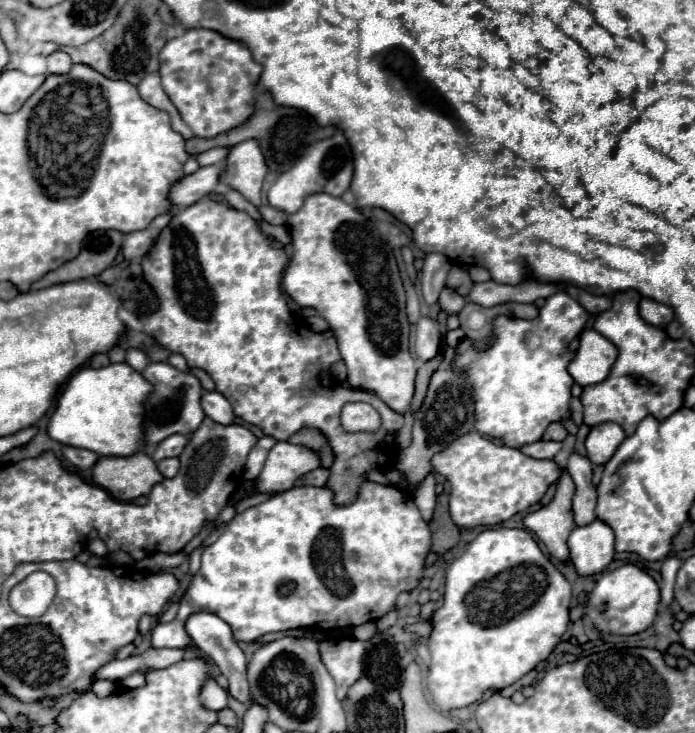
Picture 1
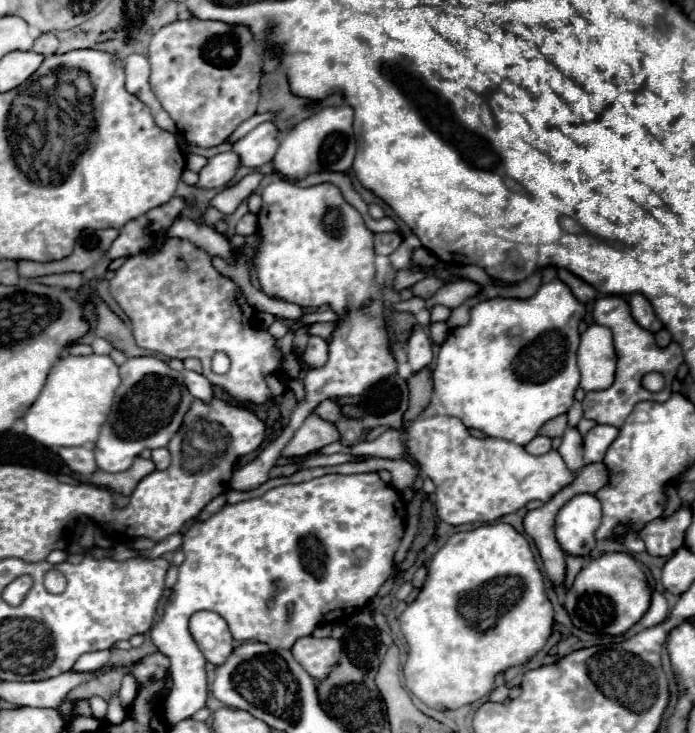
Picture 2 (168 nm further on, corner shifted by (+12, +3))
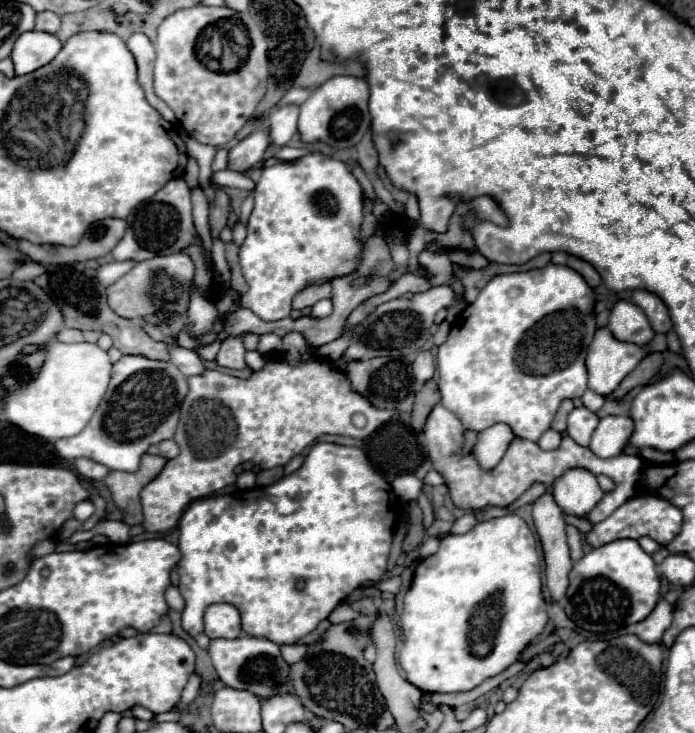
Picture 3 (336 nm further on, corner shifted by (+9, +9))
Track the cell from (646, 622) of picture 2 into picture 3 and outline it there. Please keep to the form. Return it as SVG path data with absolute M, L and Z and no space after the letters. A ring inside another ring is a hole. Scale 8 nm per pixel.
M661 598L655 610L643 622L629 626L629 632L637 634L643 642L649 642L649 644L661 642L661 636L671 626L671 620L673 620L673 606L665 598Z

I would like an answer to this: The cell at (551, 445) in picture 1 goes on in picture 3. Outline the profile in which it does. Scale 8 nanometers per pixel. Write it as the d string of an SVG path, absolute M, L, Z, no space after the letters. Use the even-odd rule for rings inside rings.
M547 430L547 432L537 440L537 444L539 444L543 450L553 450L553 448L557 448L557 446L561 444L561 434L555 432L555 430Z

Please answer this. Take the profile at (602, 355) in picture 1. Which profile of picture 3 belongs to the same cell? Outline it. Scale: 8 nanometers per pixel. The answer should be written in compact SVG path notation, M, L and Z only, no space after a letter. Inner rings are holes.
M603 326L595 332L595 338L591 342L591 350L587 352L587 374L589 374L589 388L601 396L611 394L619 382L641 362L641 358L647 352L665 352L667 350L667 336L665 334L655 334L655 338L651 340L649 346L641 348L637 344L629 344L629 342L621 342L617 338L613 338L613 334Z

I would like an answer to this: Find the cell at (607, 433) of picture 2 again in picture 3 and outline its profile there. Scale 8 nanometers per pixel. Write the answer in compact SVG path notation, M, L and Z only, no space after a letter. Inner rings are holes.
M605 416L599 420L595 428L589 448L599 458L619 456L631 432L633 432L633 420L629 416Z

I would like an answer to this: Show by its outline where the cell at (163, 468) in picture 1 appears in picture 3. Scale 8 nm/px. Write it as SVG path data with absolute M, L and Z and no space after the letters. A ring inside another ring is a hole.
M163 440L163 442L159 444L159 450L161 450L159 454L161 454L163 458L167 458L167 460L169 460L169 458L175 458L175 456L179 454L179 446L177 446L173 440Z

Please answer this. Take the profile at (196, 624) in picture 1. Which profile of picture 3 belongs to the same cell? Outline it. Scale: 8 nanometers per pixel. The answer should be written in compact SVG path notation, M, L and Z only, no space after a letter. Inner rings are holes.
M211 604L205 610L205 634L215 638L237 638L241 632L241 620L237 608L231 604Z

